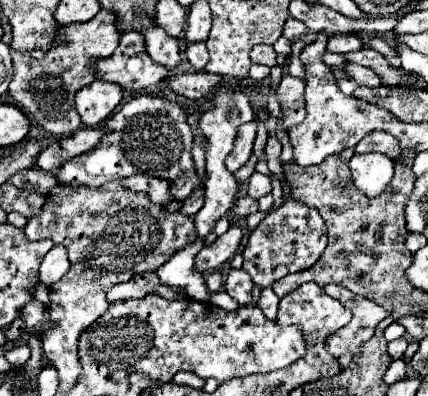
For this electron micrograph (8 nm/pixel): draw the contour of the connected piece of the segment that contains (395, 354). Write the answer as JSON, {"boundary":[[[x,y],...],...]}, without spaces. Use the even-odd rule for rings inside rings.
{"boundary":[[[400,337],[400,339],[392,341],[392,343],[388,343],[388,353],[390,353],[392,359],[402,359],[406,347],[408,347],[408,341],[404,337]]]}

